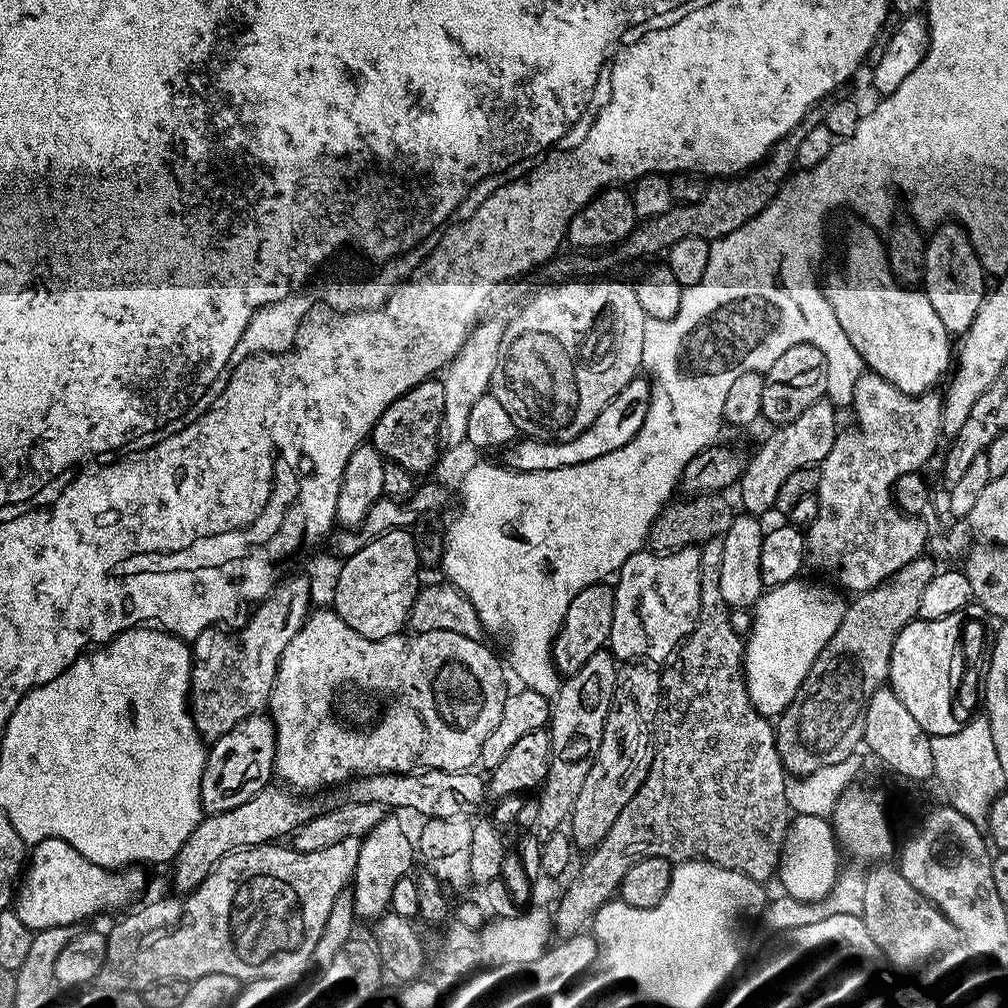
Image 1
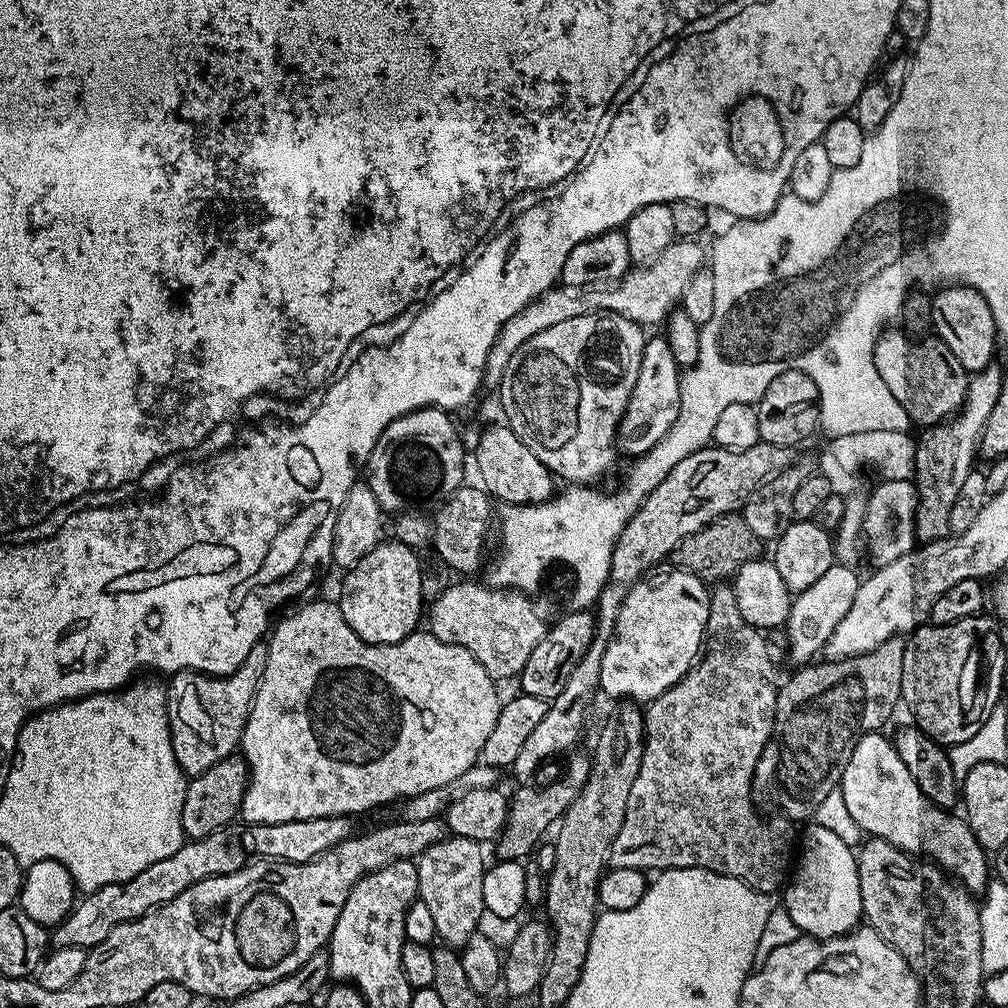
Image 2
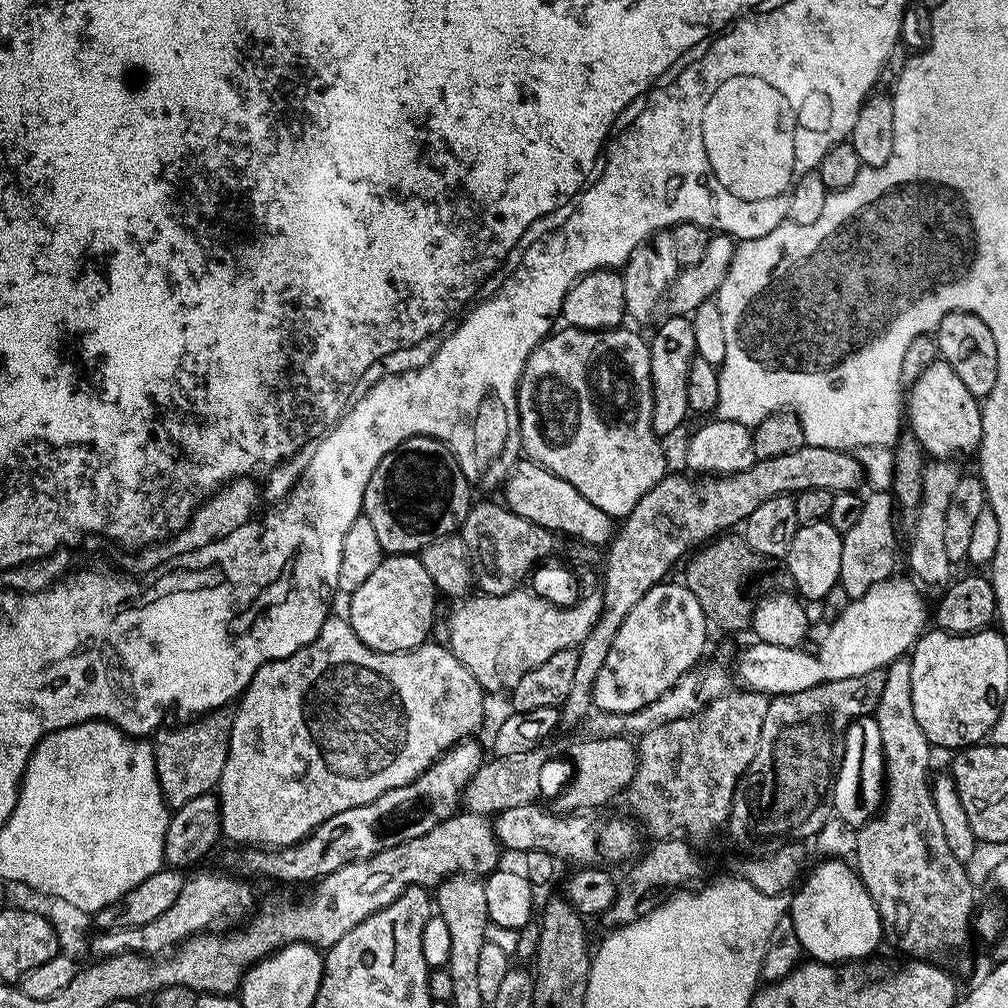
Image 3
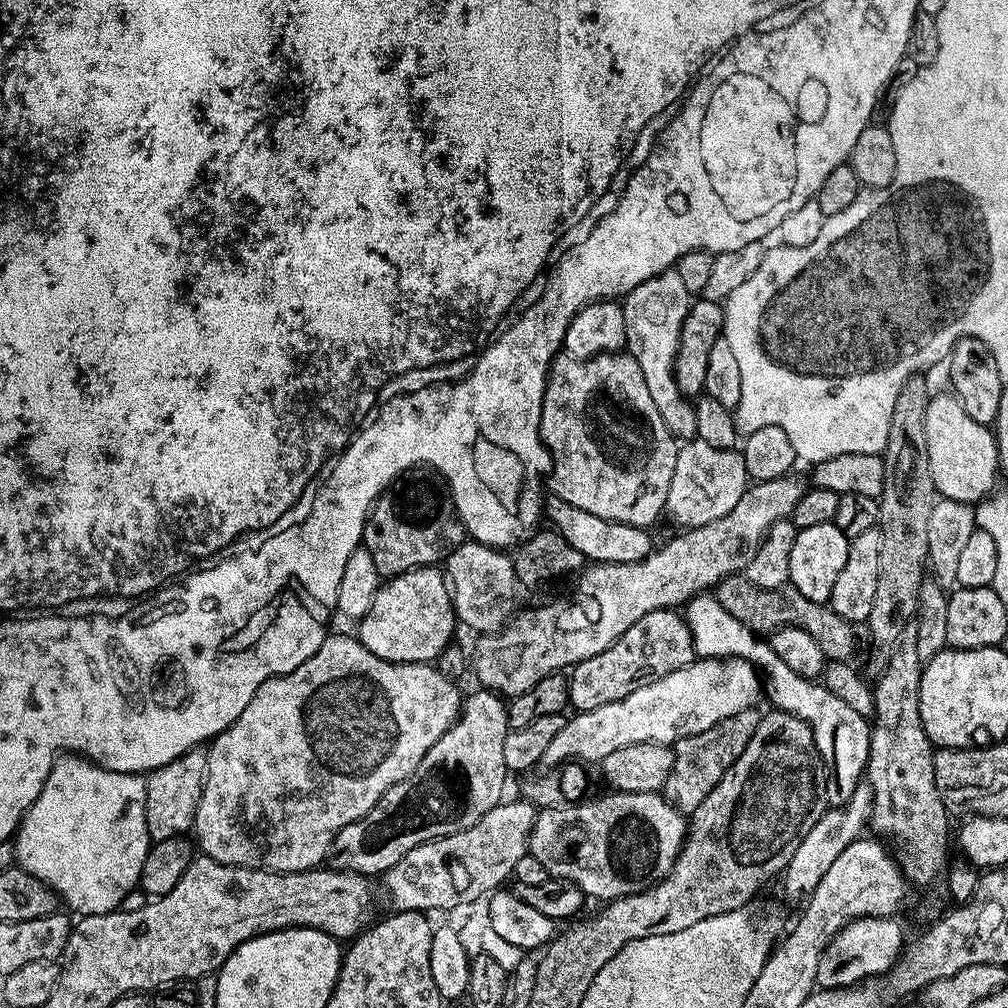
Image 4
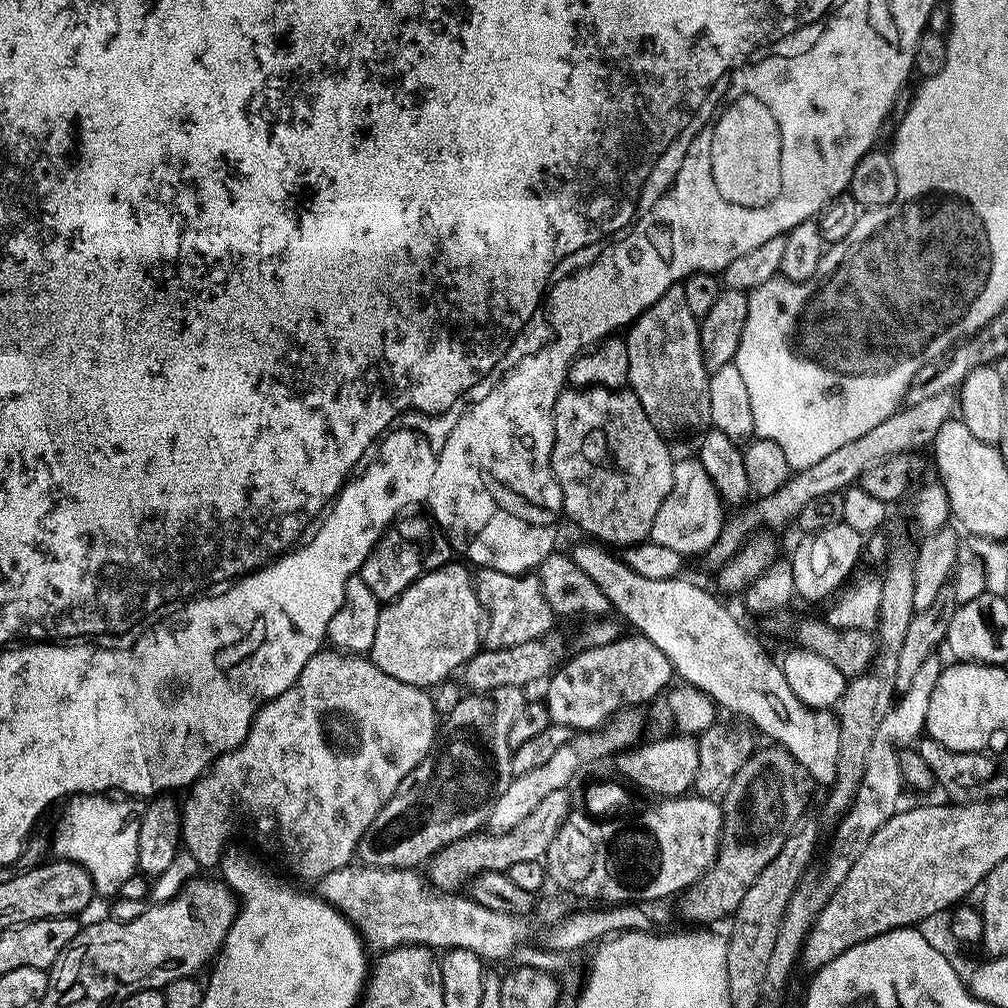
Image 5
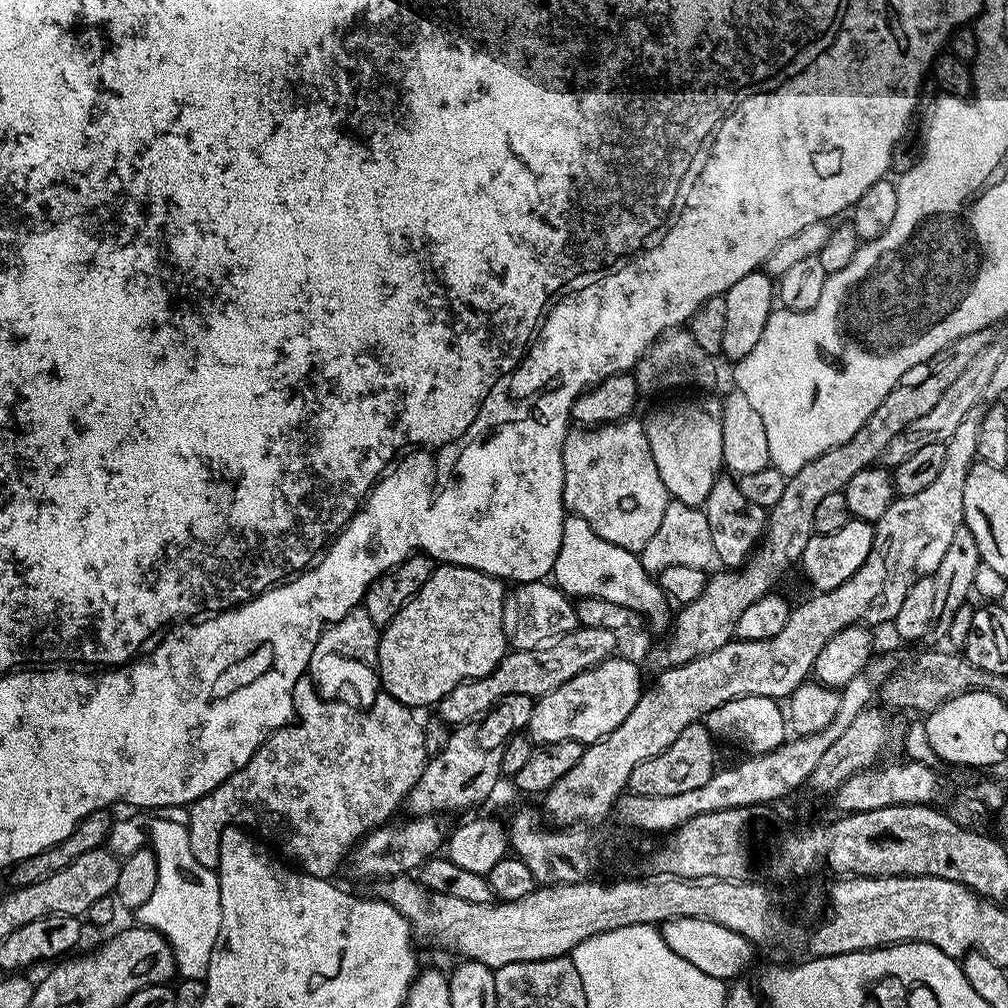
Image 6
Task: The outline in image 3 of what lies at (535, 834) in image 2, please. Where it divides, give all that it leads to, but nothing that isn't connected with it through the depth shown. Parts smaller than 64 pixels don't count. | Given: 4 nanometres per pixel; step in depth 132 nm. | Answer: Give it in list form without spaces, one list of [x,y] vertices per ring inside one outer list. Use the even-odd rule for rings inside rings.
[[[627,735],[597,736],[580,740],[572,748],[570,759],[575,765],[572,780],[564,790],[551,801],[551,811],[557,814],[588,814],[600,810],[616,795],[627,793],[636,774],[638,748]]]

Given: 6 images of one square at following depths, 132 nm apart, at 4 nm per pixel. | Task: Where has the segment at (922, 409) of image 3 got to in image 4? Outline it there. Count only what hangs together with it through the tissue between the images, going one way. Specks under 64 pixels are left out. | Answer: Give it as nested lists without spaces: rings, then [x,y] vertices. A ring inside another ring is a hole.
[[[954,394],[947,395],[933,395],[926,406],[924,426],[930,474],[943,499],[975,506],[993,495],[992,487],[1000,472],[1000,450],[993,429],[982,422],[974,422],[974,418],[962,410],[960,399]]]

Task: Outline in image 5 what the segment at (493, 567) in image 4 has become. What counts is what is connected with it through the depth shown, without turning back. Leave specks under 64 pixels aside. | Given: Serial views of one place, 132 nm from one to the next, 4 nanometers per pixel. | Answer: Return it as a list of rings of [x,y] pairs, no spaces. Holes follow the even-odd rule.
[[[481,568],[475,573],[473,584],[485,620],[481,635],[484,648],[505,649],[522,645],[540,639],[553,629],[556,615],[541,592],[539,575],[531,572],[518,576]]]

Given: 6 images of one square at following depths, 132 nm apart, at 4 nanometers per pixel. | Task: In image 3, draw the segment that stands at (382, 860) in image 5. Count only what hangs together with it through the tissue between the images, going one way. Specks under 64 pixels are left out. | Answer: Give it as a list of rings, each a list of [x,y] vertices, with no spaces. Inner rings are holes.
[[[469,738],[449,748],[443,756],[436,759],[425,772],[414,778],[406,786],[398,786],[394,790],[386,790],[374,802],[366,802],[362,806],[354,806],[350,810],[342,810],[342,814],[334,814],[334,818],[326,818],[304,840],[285,848],[261,848],[259,846],[236,846],[228,856],[227,867],[231,875],[241,878],[265,876],[268,880],[281,880],[284,884],[308,884],[333,874],[347,863],[358,862],[370,858],[374,854],[382,854],[382,850],[390,850],[390,846],[402,846],[402,842],[410,842],[410,838],[422,838],[422,834],[430,834],[438,822],[446,822],[446,818],[456,815],[461,807],[461,796],[464,788],[474,778],[486,754],[475,744],[475,739]]]

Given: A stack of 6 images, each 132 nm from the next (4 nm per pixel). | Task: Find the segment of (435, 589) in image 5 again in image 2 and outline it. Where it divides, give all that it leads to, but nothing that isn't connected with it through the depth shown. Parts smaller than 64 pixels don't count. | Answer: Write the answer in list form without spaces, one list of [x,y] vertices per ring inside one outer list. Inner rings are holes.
[[[395,538],[385,539],[362,562],[358,562],[353,568],[347,569],[343,573],[344,581],[340,584],[340,597],[338,603],[342,610],[342,618],[362,638],[367,644],[397,644],[402,642],[402,638],[409,636],[411,632],[417,631],[419,622],[422,620],[422,609],[426,601],[422,596],[422,587],[420,579],[421,557],[413,549],[407,548]]]

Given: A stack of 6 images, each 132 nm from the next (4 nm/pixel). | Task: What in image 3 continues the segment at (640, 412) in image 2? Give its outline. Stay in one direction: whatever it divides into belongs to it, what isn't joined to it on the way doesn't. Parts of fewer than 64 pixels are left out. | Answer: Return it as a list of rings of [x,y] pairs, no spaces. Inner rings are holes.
[[[665,315],[664,321],[650,336],[652,359],[652,393],[654,394],[654,430],[656,435],[667,438],[680,428],[680,423],[690,416],[688,406],[688,375],[693,360],[697,359],[694,326],[686,316]]]

